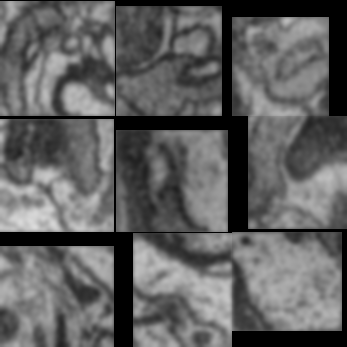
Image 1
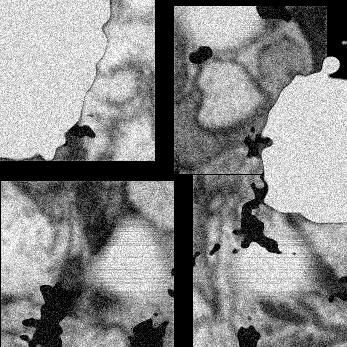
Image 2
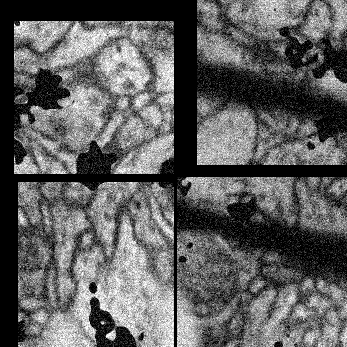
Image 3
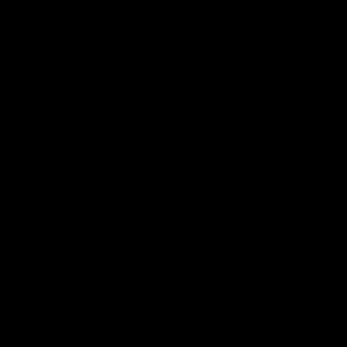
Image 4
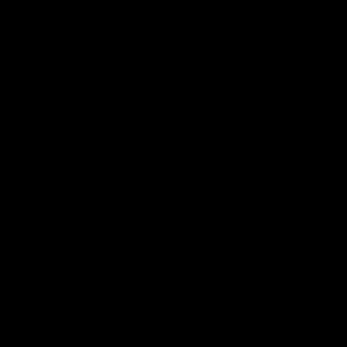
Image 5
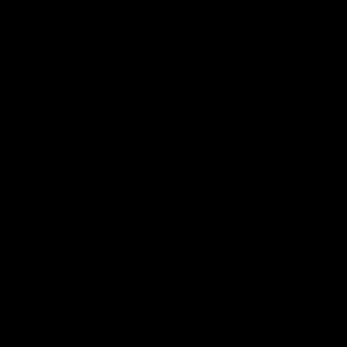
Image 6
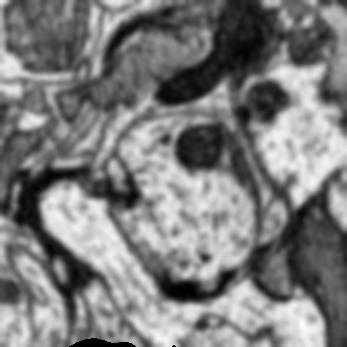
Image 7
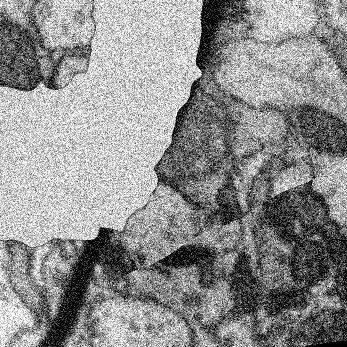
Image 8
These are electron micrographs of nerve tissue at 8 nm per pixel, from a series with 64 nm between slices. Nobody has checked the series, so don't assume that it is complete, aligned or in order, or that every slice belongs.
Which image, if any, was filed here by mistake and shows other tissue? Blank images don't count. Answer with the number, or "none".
3

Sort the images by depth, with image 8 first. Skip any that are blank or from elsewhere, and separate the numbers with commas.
8, 2, 1, 7

